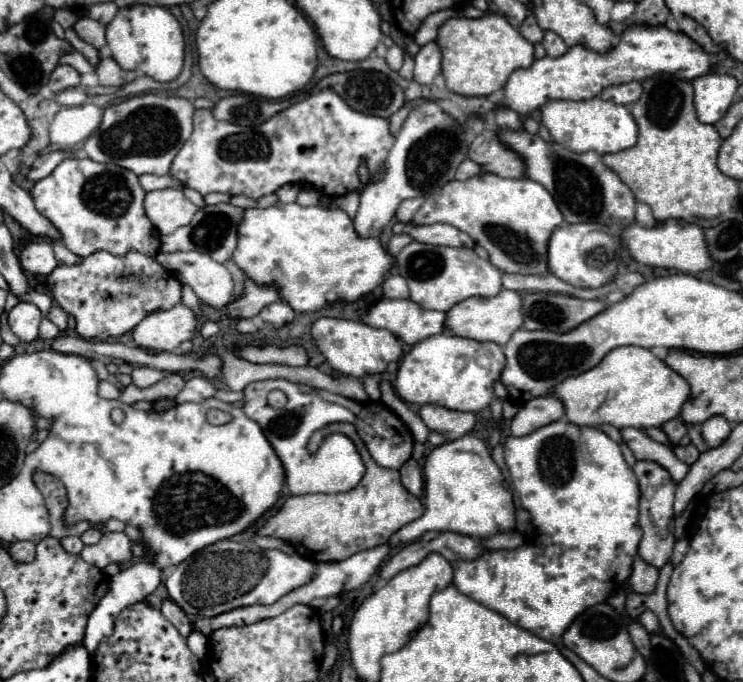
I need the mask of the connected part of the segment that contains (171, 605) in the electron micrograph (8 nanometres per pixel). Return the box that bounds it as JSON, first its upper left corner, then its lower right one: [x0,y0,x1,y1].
[161,600,193,636]

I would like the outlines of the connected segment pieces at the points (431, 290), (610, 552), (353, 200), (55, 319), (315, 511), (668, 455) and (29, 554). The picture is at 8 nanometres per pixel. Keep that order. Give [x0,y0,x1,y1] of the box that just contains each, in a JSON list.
[[397,242,503,312],[453,420,641,644],[333,192,359,218],[49,306,69,332],[257,422,423,562],[621,428,689,484],[11,542,35,562]]

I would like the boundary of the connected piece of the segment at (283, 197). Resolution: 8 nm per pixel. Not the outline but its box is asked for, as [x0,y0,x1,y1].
[275,184,301,202]

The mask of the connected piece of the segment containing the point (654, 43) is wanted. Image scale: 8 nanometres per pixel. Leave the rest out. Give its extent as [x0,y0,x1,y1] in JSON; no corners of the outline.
[501,26,727,116]

